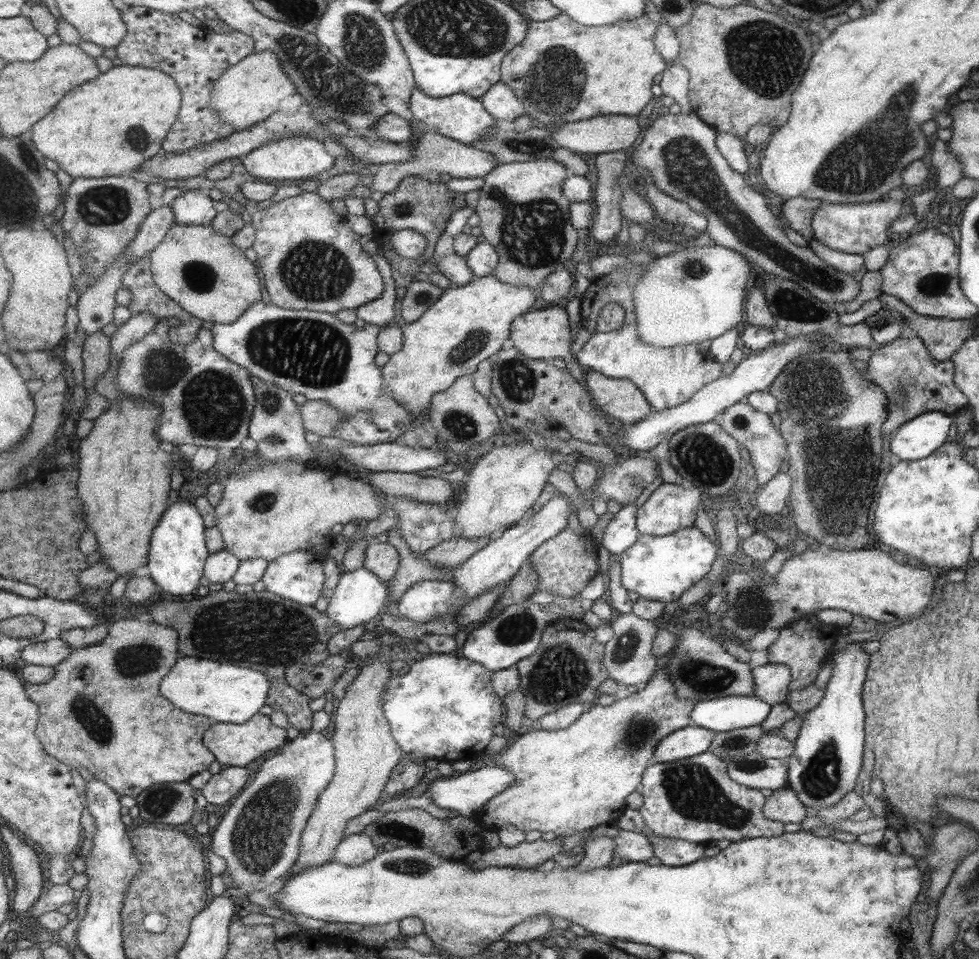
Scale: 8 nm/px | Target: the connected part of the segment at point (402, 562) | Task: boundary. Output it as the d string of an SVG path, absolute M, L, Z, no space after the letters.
M391 529L388 533L388 542L397 549L399 564L396 577L390 581L389 600L398 601L406 590L416 582L429 582L437 579L450 580L452 571L447 568L431 566L411 552L404 541L399 529Z

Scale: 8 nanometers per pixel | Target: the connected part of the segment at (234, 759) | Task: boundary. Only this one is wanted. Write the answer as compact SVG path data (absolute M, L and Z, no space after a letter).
M261 713L256 714L245 724L227 724L214 722L211 728L207 730L205 743L209 750L216 754L216 760L220 764L227 764L229 767L243 767L251 764L253 760L257 760L259 756L263 756L269 750L283 747L289 741L287 730L275 726L271 722L269 715Z

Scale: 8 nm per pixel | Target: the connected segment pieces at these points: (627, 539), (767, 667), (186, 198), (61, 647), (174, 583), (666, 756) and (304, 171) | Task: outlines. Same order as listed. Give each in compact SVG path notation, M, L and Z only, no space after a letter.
M627 502L614 514L604 529L600 545L612 555L620 555L635 544L638 537L635 528L636 507Z
M766 663L751 671L755 685L752 695L770 706L786 701L790 670L785 665Z
M187 190L169 203L179 225L209 226L218 213L215 210L215 202L197 190Z
M60 638L38 642L25 647L21 664L56 667L72 653L72 650L73 648Z
M177 501L171 505L152 534L149 562L146 564L152 579L161 589L171 595L188 599L194 597L201 586L204 570L210 557L206 541L205 519L195 503Z
M690 724L661 738L653 753L653 760L655 763L673 762L701 754L708 750L713 736L711 730Z
M311 136L288 137L285 140L264 144L244 156L241 161L248 173L265 181L307 180L335 166L335 157L327 152L325 144Z

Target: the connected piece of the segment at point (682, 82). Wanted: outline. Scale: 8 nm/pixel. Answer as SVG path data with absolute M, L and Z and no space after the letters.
M676 61L667 66L658 83L663 96L673 98L675 104L681 109L681 115L691 115L692 111L687 98L688 72Z

